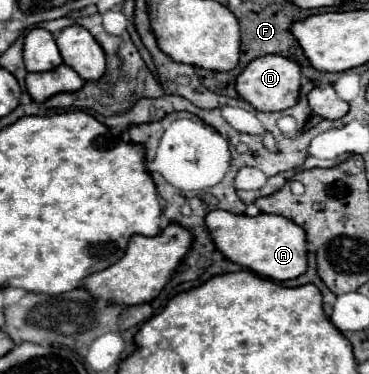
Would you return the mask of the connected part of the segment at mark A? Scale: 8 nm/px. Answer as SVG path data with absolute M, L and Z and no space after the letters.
M211 211L205 217L207 231L217 245L217 249L233 263L273 281L295 279L307 269L307 249L305 249L305 231L295 225L291 219L281 215L235 215L229 211Z

